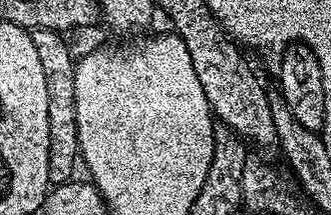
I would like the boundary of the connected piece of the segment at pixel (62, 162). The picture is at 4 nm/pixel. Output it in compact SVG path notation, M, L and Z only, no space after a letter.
M32 28L30 33L33 46L37 49L37 58L41 58L41 71L45 73L45 94L49 94L49 181L52 185L65 184L76 175L75 163L78 165L81 160L77 130L77 98L75 97L77 56L76 53L71 53L66 40L68 37L62 32L55 32L52 28Z

